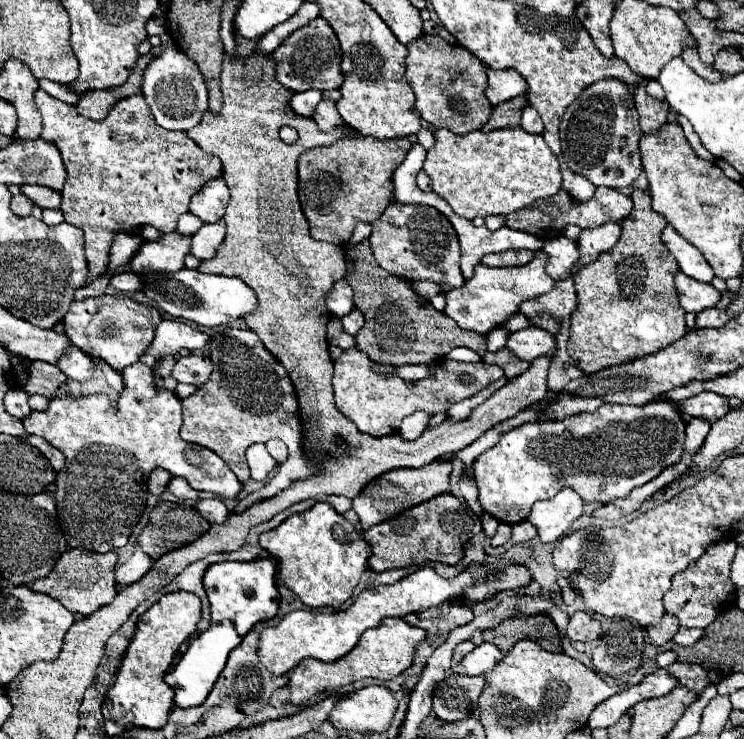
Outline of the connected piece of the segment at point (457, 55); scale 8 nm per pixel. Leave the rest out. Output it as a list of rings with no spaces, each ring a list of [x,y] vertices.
[[[420,35],[412,43],[408,43],[408,59],[406,59],[406,79],[410,81],[414,95],[416,95],[416,107],[422,113],[422,117],[434,125],[436,129],[448,129],[452,133],[470,133],[476,129],[482,129],[492,113],[492,105],[488,103],[484,89],[486,89],[486,67],[464,47],[450,45],[440,35]]]

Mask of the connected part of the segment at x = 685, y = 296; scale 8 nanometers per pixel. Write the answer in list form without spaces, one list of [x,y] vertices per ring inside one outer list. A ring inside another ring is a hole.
[[[680,270],[676,273],[674,281],[684,311],[700,313],[704,309],[716,307],[716,303],[720,301],[720,293],[710,283],[700,283],[696,279],[690,279]]]

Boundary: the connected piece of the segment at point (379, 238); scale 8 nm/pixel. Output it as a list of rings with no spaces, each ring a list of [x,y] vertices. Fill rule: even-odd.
[[[390,205],[370,225],[370,249],[376,263],[388,273],[400,275],[408,281],[434,281],[438,285],[448,285],[450,289],[464,285],[458,237],[450,221],[436,209],[426,205]]]

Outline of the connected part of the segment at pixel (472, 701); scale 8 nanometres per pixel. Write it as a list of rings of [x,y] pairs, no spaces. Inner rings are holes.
[[[452,675],[440,681],[432,693],[432,715],[444,723],[466,719],[476,707],[482,687],[484,677]]]

